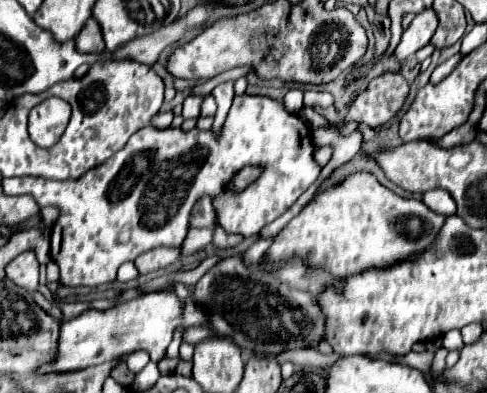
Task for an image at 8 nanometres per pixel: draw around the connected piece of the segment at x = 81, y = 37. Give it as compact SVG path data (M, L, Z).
M89 19L85 27L79 31L79 35L75 37L75 47L81 53L95 53L95 55L101 55L105 51L101 27L95 19Z

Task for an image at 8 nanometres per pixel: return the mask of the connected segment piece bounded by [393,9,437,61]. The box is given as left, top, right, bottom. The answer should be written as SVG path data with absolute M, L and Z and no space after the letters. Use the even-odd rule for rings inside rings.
M425 9L423 13L419 13L411 25L403 31L401 43L395 49L395 59L397 61L405 61L409 55L415 55L421 47L425 47L429 43L429 39L433 37L437 27L437 17L433 9Z

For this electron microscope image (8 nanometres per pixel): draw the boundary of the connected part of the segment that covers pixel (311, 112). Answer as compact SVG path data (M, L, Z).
M305 107L305 109L301 111L301 117L303 117L303 121L305 121L307 125L311 125L311 127L327 125L327 121L325 121L319 113L315 113L315 109L313 109L313 107Z

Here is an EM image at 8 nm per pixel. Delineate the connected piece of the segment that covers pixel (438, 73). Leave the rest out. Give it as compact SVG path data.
M457 53L457 55L453 55L451 59L447 59L447 61L443 61L435 71L433 71L433 75L431 75L431 83L437 83L437 81L441 81L441 79L445 79L459 63L461 63L461 59L463 59L465 55L463 53Z

